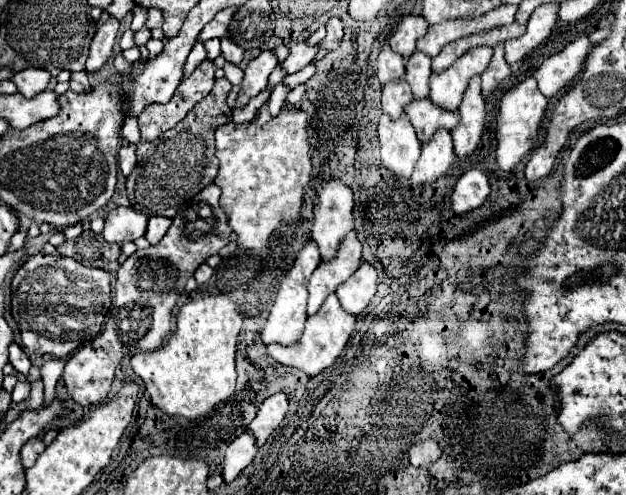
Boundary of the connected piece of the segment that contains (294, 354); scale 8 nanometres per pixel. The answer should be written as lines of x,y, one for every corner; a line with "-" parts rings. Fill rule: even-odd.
329,295
327,301
321,305
321,309
307,319
305,323
305,331
303,337
291,345
291,347
281,347
281,345
267,345
267,353
281,365
287,367
295,367
303,373
307,373
309,377
319,375
323,369
327,369
329,365
335,363
335,359
341,355
341,351
345,349
351,333
355,327
355,317
349,315
347,311
343,311
343,307
337,301
337,295

